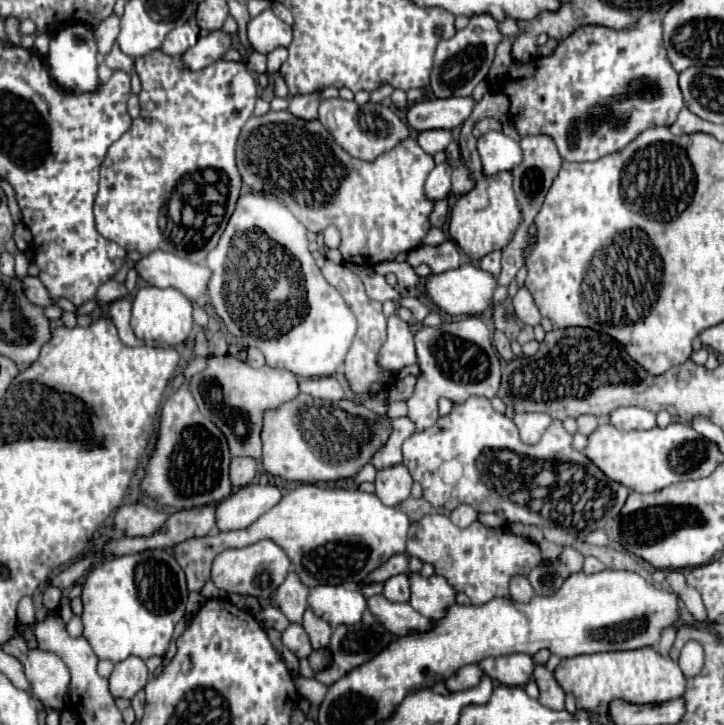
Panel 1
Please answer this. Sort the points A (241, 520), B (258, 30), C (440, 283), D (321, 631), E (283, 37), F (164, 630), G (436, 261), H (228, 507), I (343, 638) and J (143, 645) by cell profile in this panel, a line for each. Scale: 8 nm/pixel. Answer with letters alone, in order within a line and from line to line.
A H
B E
C
D
F J
G
I

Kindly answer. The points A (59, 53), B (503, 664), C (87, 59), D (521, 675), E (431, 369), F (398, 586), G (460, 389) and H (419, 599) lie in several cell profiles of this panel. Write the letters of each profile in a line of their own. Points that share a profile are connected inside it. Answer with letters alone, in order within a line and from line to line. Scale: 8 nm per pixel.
A C
B D
E G
F
H

